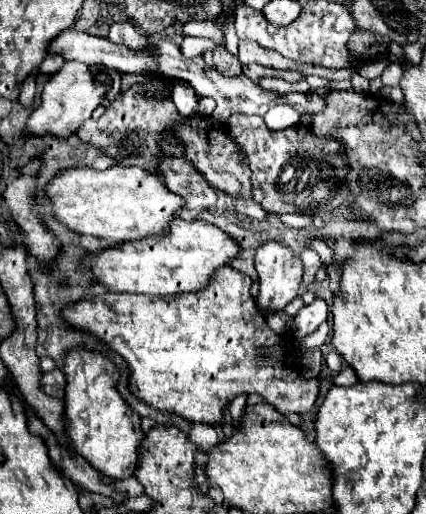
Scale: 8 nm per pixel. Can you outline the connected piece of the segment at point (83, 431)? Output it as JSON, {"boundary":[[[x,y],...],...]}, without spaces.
{"boundary":[[[72,350],[66,354],[66,396],[64,396],[64,428],[72,446],[104,476],[110,480],[130,478],[136,470],[136,450],[144,438],[140,424],[138,434],[128,416],[128,404],[116,392],[118,372],[114,364],[100,354]]]}

